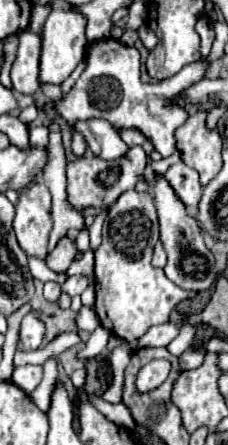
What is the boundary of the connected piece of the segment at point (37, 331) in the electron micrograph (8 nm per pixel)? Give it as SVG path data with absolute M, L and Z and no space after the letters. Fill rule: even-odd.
M30 312L22 318L20 324L20 336L18 336L18 348L24 352L36 350L44 338L44 324L40 320L40 314Z

